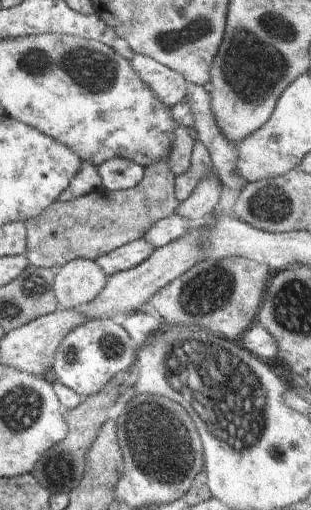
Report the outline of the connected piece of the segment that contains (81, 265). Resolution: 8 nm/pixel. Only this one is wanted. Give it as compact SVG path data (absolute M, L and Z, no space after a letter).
M79 258L56 269L52 283L59 309L80 308L93 301L107 285L108 275L95 260Z

